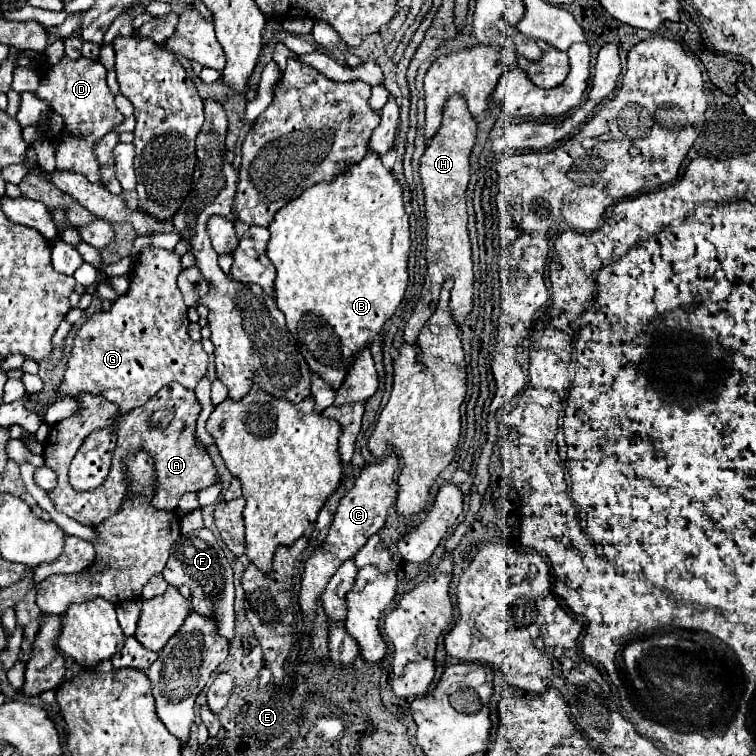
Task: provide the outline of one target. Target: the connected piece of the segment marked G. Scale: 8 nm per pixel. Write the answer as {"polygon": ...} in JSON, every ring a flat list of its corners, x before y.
{"polygon":[[142,248,138,262,130,270,130,286,128,294,118,296,110,310,96,310,90,314,84,324,80,326,74,348,68,358,62,382,54,388,56,396,60,398,74,398,78,394,94,394,104,396,110,402,120,406,120,412,128,412,146,404,164,384,178,382,188,390,194,390,198,380,208,370,208,354,202,350,200,342,194,342,188,336,188,318,186,318,186,304,182,300,182,292,176,284,178,274,182,272,182,258,174,250,164,248]]}

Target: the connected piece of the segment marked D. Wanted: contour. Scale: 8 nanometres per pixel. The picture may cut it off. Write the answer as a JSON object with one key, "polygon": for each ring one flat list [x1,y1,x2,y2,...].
{"polygon":[[64,56,60,64,48,66,42,72,36,96,48,100,50,108,64,118,64,132,52,140,56,148,56,168,84,174,90,182,100,182,94,144,124,120,114,104,114,94,106,84,106,68,100,62,88,58,74,62]]}

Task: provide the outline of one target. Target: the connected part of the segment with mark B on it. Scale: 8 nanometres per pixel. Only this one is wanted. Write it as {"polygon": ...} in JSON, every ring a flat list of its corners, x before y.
{"polygon":[[368,152,368,156,364,156,364,160,360,164,354,164,348,168,346,176,338,176,334,182,320,182,312,188,308,188,300,198,292,200,288,206,284,206,276,218,272,220,272,224,268,226,270,230,270,242,268,242,268,258,272,260,272,264,276,266,276,304,278,308,284,312,286,316,286,326,292,332,292,336,298,342,300,352,304,354,310,370,314,374,318,374,328,386,332,386,334,390,340,388,340,384,344,382,344,376,348,374,354,356,366,348,380,332,380,328,384,326,384,322,396,312,406,284,408,284,408,250,410,250,410,226,408,226,408,214,404,210,404,202,402,202,402,188,396,180,396,176,392,172,388,172,380,158,374,152]]}

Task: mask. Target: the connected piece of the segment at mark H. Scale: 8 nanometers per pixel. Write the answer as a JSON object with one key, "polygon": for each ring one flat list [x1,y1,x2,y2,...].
{"polygon":[[452,96,446,102,442,126,438,128,436,136,430,140,426,152,420,158,420,178,424,186,424,200,426,200,426,282,420,294,420,300,412,312,412,318,406,324,404,340,416,342,420,328,432,316,442,284,448,276,454,278,454,288,450,294,450,310,456,318,466,318,472,310,472,252,470,252,470,238,466,230,468,214,466,214,466,188,470,180,470,150,476,140,476,120,468,112,468,104,462,96]]}

